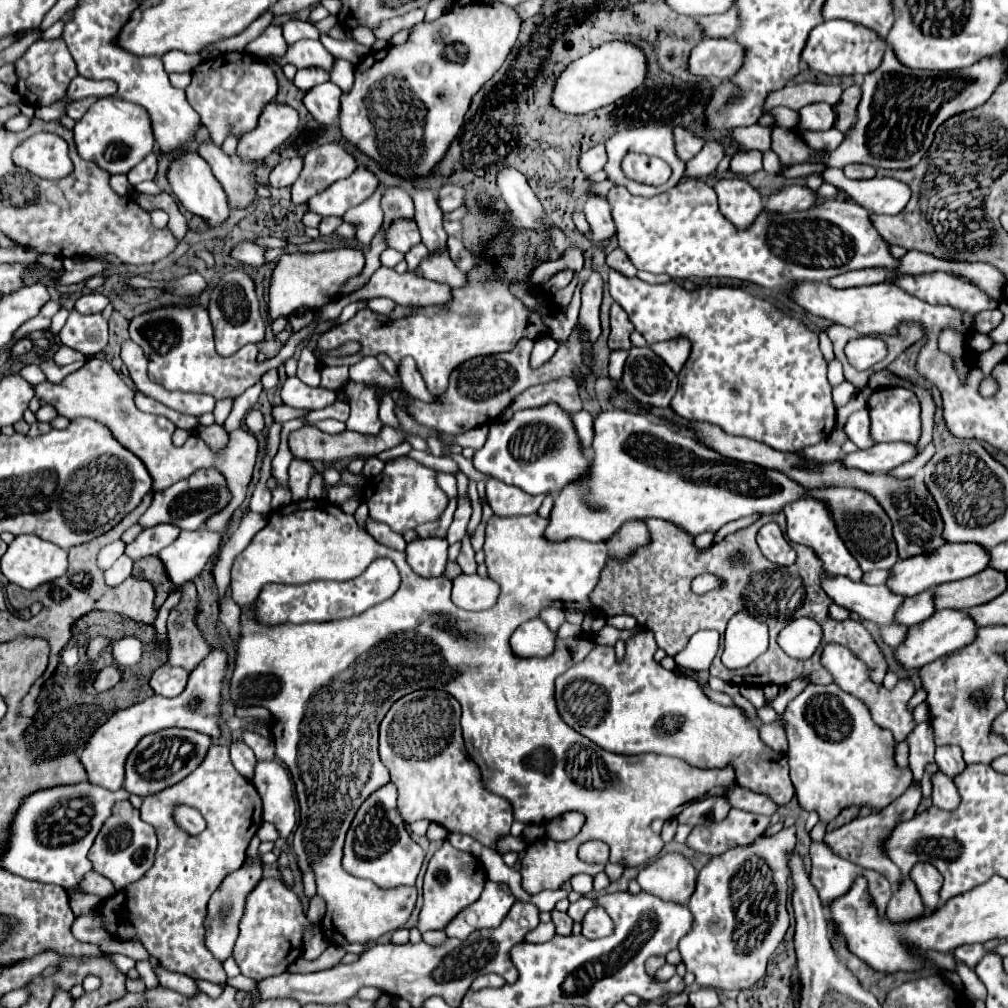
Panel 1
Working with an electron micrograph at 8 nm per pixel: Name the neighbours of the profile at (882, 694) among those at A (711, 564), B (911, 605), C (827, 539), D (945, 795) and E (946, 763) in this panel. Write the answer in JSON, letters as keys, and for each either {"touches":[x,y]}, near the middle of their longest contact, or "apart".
{"A":{"touches":[854,655]},"B":"apart","C":"apart","D":"apart","E":"apart"}

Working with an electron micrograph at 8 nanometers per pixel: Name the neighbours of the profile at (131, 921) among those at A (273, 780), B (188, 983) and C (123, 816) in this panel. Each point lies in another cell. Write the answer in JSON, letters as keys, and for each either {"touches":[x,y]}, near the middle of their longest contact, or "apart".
{"A":{"touches":[260,799]},"B":{"touches":[176,971]},"C":{"touches":[154,854]}}

